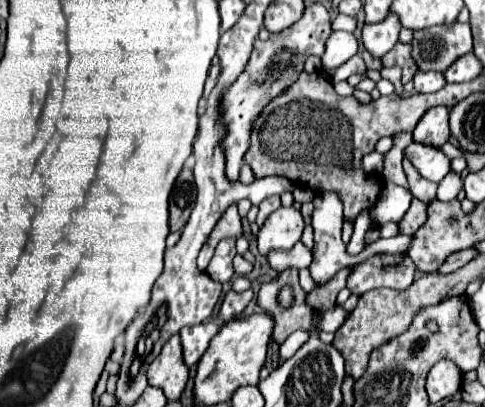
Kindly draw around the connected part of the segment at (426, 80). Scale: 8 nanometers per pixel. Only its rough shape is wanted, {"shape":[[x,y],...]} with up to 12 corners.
{"shape":[[416,73],[416,93],[436,93],[446,85],[442,73]]}

